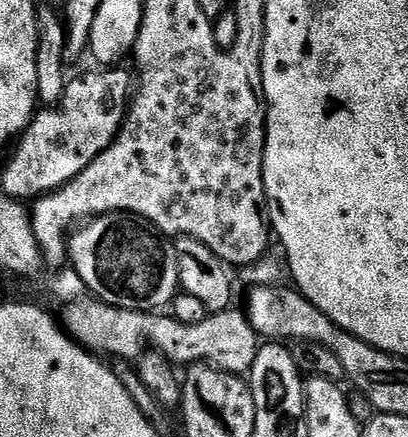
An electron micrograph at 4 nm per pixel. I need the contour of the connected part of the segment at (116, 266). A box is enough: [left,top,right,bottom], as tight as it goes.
[68,214,180,312]

